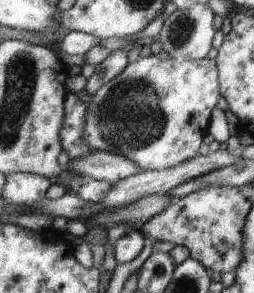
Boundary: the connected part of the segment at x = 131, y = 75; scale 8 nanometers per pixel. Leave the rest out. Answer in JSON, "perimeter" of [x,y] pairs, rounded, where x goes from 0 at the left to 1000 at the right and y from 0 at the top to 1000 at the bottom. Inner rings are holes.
{"perimeter":[[[642,184],[551,191],[358,324],[335,403],[335,485],[366,512],[524,546],[555,584],[681,573],[776,536],[854,334],[850,201],[705,212]]]}

